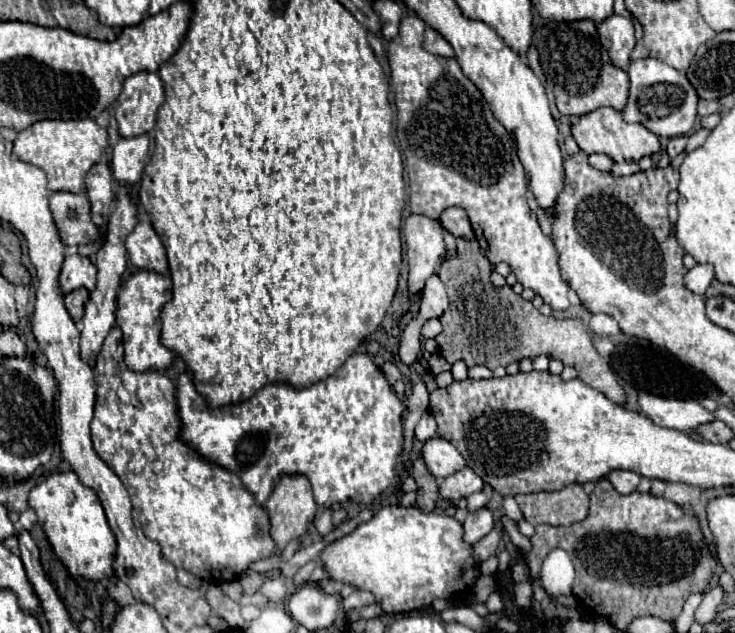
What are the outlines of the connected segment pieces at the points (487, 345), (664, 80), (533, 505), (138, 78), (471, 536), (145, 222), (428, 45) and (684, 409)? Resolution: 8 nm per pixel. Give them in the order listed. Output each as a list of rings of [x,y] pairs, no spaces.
[[[458,237],[456,243],[456,257],[444,261],[440,269],[440,277],[448,289],[450,307],[440,317],[444,331],[436,337],[440,355],[450,365],[462,359],[468,367],[486,365],[488,369],[496,369],[498,365],[506,367],[508,363],[520,361],[524,357],[534,359],[538,355],[548,355],[552,359],[560,359],[564,365],[572,365],[586,385],[598,389],[610,401],[618,405],[624,403],[624,391],[610,371],[606,359],[594,349],[582,319],[544,317],[530,301],[524,301],[520,295],[516,295],[512,287],[506,285],[496,289],[490,283],[490,261],[486,259],[478,241],[474,237]]]
[[[638,59],[628,65],[628,77],[630,77],[630,97],[622,111],[624,121],[640,123],[654,135],[666,139],[686,135],[692,131],[694,121],[698,117],[696,111],[698,95],[684,73],[672,69],[670,65],[658,59]]]
[[[568,485],[560,491],[542,491],[530,495],[516,495],[516,503],[530,525],[548,523],[554,527],[568,527],[584,521],[588,515],[588,495],[582,485]]]
[[[148,71],[130,75],[124,81],[122,93],[118,95],[118,103],[120,105],[116,111],[116,121],[118,121],[118,129],[120,129],[122,137],[136,137],[136,135],[144,135],[144,133],[152,131],[156,125],[156,111],[164,103],[164,83],[162,83],[160,75],[148,73]]]
[[[488,507],[468,511],[466,521],[464,521],[464,541],[468,543],[478,543],[484,535],[488,535],[494,529],[494,515]]]
[[[144,213],[134,227],[134,231],[126,237],[126,251],[130,261],[138,269],[148,269],[156,273],[166,273],[168,271],[168,259],[166,259],[166,249],[152,229],[152,223],[148,215]]]
[[[426,27],[424,31],[424,49],[428,49],[428,53],[440,55],[440,57],[452,57],[454,51],[450,47],[450,43],[431,27]]]
[[[638,393],[642,413],[656,425],[676,431],[696,431],[700,425],[716,421],[716,415],[704,409],[698,401],[664,399],[650,393]]]

